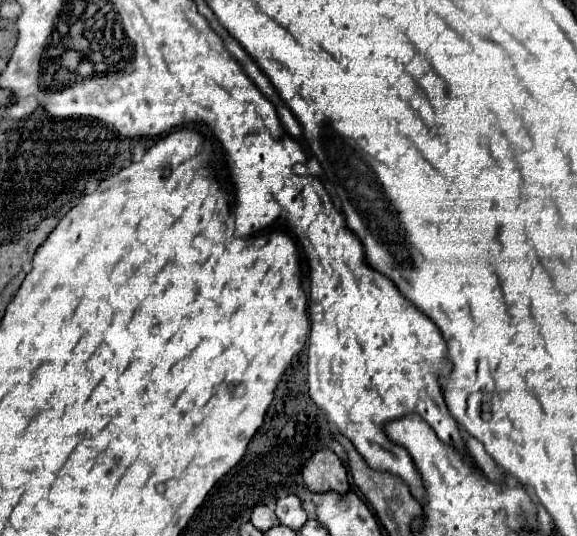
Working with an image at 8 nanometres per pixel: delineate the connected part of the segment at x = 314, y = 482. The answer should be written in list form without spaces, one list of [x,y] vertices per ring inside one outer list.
[[[330,449],[316,451],[302,469],[302,477],[312,493],[334,491],[338,495],[346,495],[350,491],[346,467]]]

